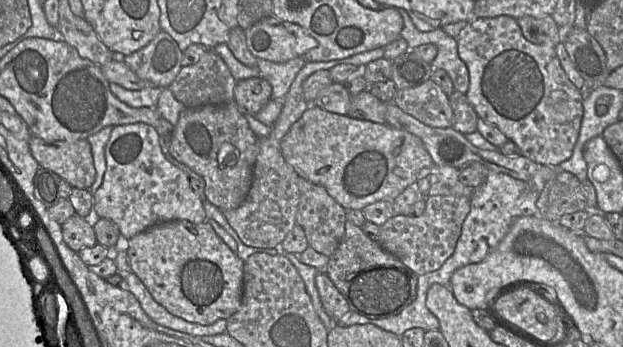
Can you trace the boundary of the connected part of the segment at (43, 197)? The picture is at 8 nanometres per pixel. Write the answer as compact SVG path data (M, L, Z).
M41 166L34 177L34 195L47 209L69 199L72 189L63 178Z

